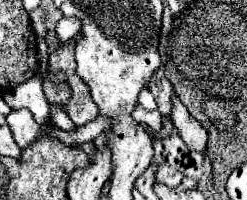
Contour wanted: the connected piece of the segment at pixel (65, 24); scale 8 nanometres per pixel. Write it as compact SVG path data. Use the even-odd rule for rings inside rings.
M63 17L55 27L60 45L66 45L78 31L80 31L80 21L73 17Z

